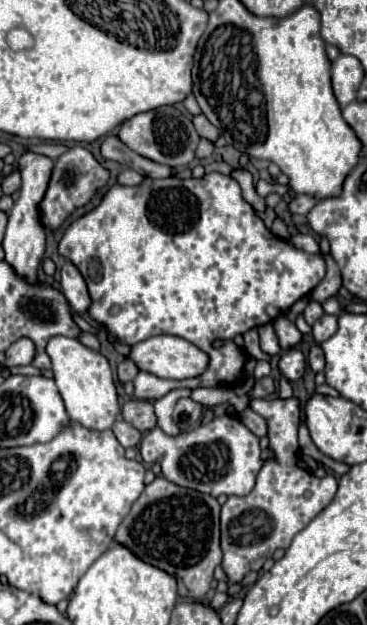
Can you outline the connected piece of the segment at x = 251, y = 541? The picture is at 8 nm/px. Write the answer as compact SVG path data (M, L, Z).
M252 398L250 408L264 416L268 422L268 447L276 454L276 460L264 462L256 486L250 494L230 496L222 506L222 568L228 574L230 582L240 582L248 572L258 572L264 562L274 554L274 550L286 550L292 538L300 530L304 530L336 496L336 478L332 474L328 474L326 478L316 478L312 472L296 466L296 449L300 449L298 400Z

